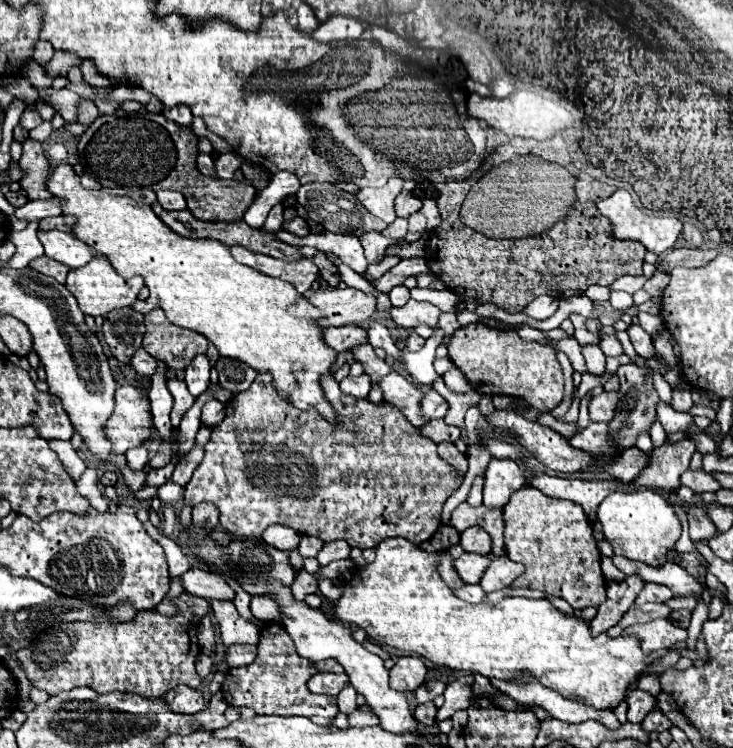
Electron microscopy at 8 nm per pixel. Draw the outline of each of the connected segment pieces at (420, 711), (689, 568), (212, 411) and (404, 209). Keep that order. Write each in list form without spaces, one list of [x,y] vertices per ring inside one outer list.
[[[422,703],[414,709],[414,719],[422,725],[434,725],[436,721],[436,705],[434,703]]]
[[[690,551],[690,553],[676,553],[678,565],[686,569],[688,575],[692,575],[694,579],[704,579],[708,573],[708,561],[698,553],[698,551]]]
[[[208,401],[204,407],[202,407],[202,415],[200,415],[200,423],[202,425],[218,425],[220,421],[224,419],[224,405],[220,401]]]
[[[402,189],[400,195],[396,197],[396,215],[398,217],[410,217],[412,213],[420,211],[422,201],[418,197],[414,197],[408,189]]]

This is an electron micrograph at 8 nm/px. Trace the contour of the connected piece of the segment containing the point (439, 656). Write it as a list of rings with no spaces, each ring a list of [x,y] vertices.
[[[400,537],[384,539],[376,547],[376,561],[358,569],[356,575],[344,583],[344,593],[332,611],[340,621],[362,627],[374,641],[382,641],[404,653],[420,655],[436,665],[504,681],[518,679],[528,673],[544,687],[558,691],[566,699],[578,699],[598,709],[616,709],[624,701],[628,687],[638,681],[650,663],[654,663],[654,655],[642,653],[636,635],[608,637],[602,633],[592,637],[588,621],[564,615],[548,599],[506,597],[498,607],[470,605],[458,599],[438,575],[438,555],[440,553],[422,551],[418,545]]]

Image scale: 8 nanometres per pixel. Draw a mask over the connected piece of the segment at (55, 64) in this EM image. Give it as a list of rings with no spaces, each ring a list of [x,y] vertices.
[[[56,51],[56,55],[52,57],[52,61],[50,61],[48,67],[46,67],[46,73],[48,73],[50,77],[58,77],[58,75],[66,77],[68,71],[70,71],[72,67],[80,67],[80,63],[82,63],[82,61],[80,61],[74,53]]]

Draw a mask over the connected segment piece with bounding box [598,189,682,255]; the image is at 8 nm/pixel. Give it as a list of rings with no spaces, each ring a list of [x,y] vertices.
[[[618,189],[612,197],[608,197],[604,201],[598,201],[598,211],[612,221],[612,225],[614,225],[612,235],[616,239],[640,241],[648,251],[652,251],[656,255],[672,249],[672,245],[676,243],[676,239],[678,239],[678,235],[682,231],[682,221],[676,219],[676,217],[654,217],[654,215],[642,213],[634,205],[634,201],[632,201],[632,197],[630,197],[630,193],[626,189]]]

